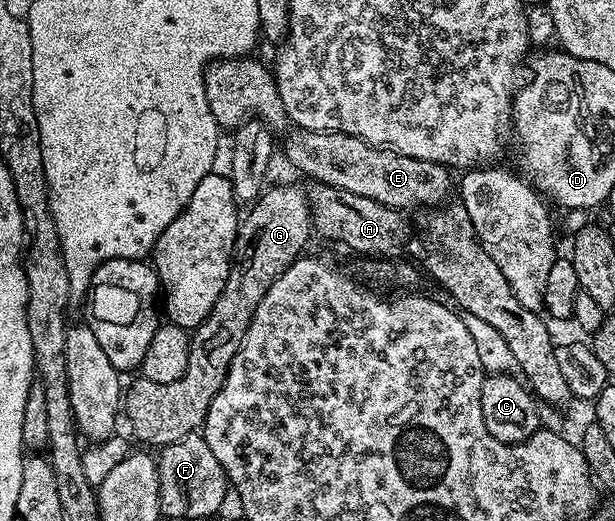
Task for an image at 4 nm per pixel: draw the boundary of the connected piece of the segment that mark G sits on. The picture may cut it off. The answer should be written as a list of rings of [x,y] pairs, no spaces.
[[[269,185],[264,193],[247,207],[248,215],[239,219],[236,227],[236,245],[234,247],[234,261],[230,272],[226,276],[226,284],[222,288],[222,292],[218,296],[218,300],[214,300],[214,308],[210,312],[210,316],[203,322],[201,326],[196,327],[190,334],[190,360],[186,364],[186,372],[182,376],[182,380],[174,380],[174,384],[154,384],[154,380],[146,380],[144,377],[137,377],[137,382],[132,387],[127,387],[126,393],[122,398],[122,410],[126,415],[128,414],[128,422],[132,425],[131,437],[137,438],[140,442],[149,442],[153,448],[162,446],[169,446],[174,440],[182,440],[182,436],[187,434],[197,433],[203,427],[206,420],[206,412],[210,408],[210,400],[214,400],[214,396],[218,396],[218,392],[222,388],[222,384],[226,380],[226,372],[230,368],[230,364],[234,360],[234,356],[238,352],[238,348],[242,344],[242,340],[246,336],[246,328],[250,328],[250,320],[254,316],[254,312],[258,312],[258,304],[262,304],[262,296],[266,296],[266,292],[270,288],[270,284],[274,280],[278,280],[278,276],[282,276],[282,272],[286,272],[286,268],[290,268],[290,264],[295,262],[297,258],[305,253],[304,245],[308,242],[308,237],[313,237],[314,231],[312,228],[312,206],[308,202],[307,189],[300,186],[272,186]]]

